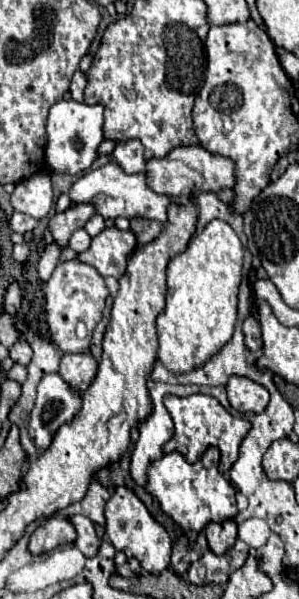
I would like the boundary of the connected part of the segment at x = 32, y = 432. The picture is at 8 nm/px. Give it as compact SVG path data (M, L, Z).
M57 373L43 377L29 421L29 437L39 449L47 449L55 431L79 413L79 399Z

